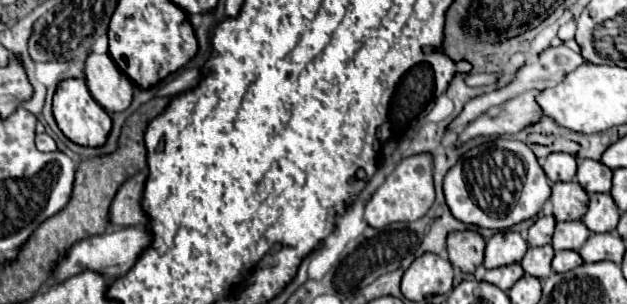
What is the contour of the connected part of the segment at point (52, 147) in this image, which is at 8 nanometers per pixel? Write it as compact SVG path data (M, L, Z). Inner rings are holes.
M48 133L36 135L36 147L38 147L40 151L44 151L44 153L48 153L48 151L56 151L56 143L54 143L54 139L52 139Z

